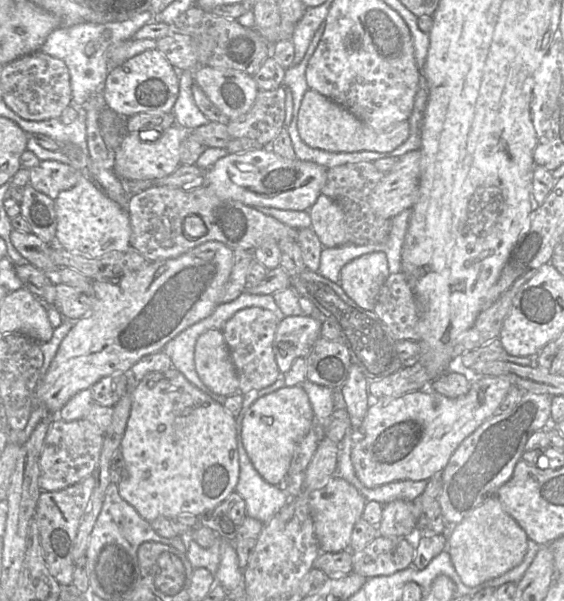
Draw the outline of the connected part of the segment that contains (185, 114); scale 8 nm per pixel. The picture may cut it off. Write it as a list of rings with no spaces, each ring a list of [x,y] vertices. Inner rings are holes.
[[[193,70],[179,72],[179,93],[172,113],[175,124],[185,131],[192,131],[209,122],[193,100],[191,87],[194,82]]]

